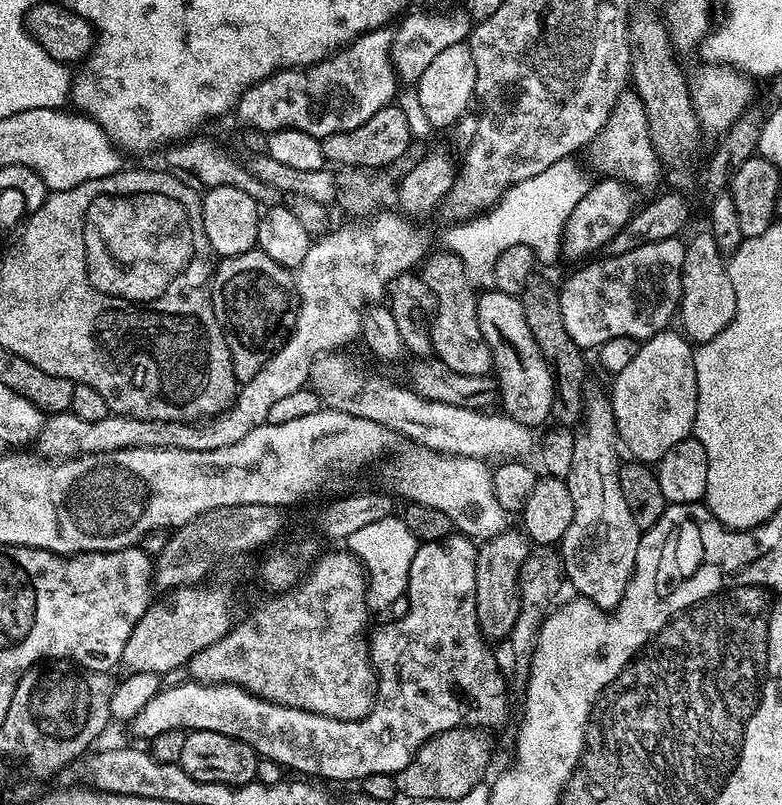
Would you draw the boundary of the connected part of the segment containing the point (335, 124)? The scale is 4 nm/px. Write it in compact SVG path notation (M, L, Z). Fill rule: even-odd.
M385 26L375 28L364 36L353 40L339 52L335 52L327 60L319 60L316 64L309 64L306 68L290 68L283 72L276 72L267 76L260 84L250 86L236 103L234 116L241 120L245 129L253 128L267 134L277 132L283 128L302 130L311 136L321 138L334 134L354 130L354 126L362 126L366 118L374 118L378 110L389 107L398 96L398 77L392 69L392 34L393 29Z

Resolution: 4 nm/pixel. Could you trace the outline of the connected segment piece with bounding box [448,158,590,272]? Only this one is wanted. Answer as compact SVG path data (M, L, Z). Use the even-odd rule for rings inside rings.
M572 158L554 162L554 166L542 170L542 174L534 174L534 178L526 178L526 182L518 182L514 187L509 188L499 204L487 214L481 214L467 222L449 227L452 229L448 232L448 244L460 255L461 262L476 272L486 270L488 272L495 267L504 250L517 245L528 246L541 265L542 263L552 264L556 259L559 261L562 256L560 238L564 234L566 218L570 218L574 206L578 206L578 202L582 202L582 198L590 187L589 181L584 181L576 173L576 162Z

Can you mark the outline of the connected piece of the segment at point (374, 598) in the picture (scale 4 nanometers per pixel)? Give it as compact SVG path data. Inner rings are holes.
M390 514L382 518L382 522L370 522L370 526L362 526L362 530L350 534L346 544L366 569L369 603L373 609L388 608L399 596L401 599L405 595L410 564L414 562L418 542L414 534L410 534L410 526L406 526L399 515Z

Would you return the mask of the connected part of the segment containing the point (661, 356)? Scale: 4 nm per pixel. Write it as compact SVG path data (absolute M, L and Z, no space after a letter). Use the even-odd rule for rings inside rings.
M665 330L654 334L643 341L634 354L634 359L626 365L626 370L615 373L610 391L612 409L616 419L618 440L626 449L633 461L655 465L668 450L678 442L691 437L696 427L696 411L698 410L698 378L694 370L694 348L679 331Z

